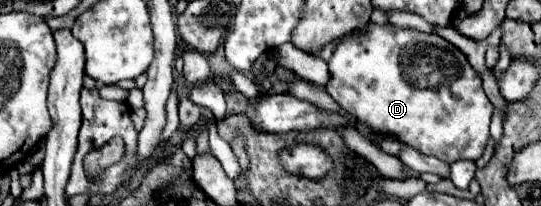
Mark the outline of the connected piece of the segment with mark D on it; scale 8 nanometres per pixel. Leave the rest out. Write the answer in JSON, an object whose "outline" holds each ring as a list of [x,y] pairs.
{"outline":[[[369,22],[367,34],[347,36],[345,40],[341,40],[329,60],[329,72],[329,96],[343,110],[365,122],[371,130],[379,134],[393,134],[417,152],[435,156],[447,164],[453,164],[457,160],[481,158],[489,140],[493,104],[485,96],[481,78],[471,68],[471,64],[467,64],[463,52],[459,52],[459,48],[455,48],[441,36]]]}

